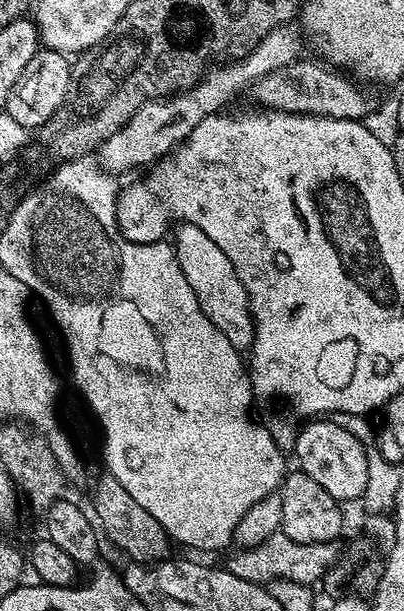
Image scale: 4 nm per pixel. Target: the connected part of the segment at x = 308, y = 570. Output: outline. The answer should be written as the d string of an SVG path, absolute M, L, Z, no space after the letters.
M280 531L270 535L263 543L248 549L236 548L234 552L235 554L225 561L225 567L233 575L237 575L237 579L245 579L249 583L257 583L264 587L270 586L271 582L277 579L293 579L293 583L314 586L316 583L322 582L323 576L333 568L341 549L333 541L293 543L293 539L289 539L289 535Z

